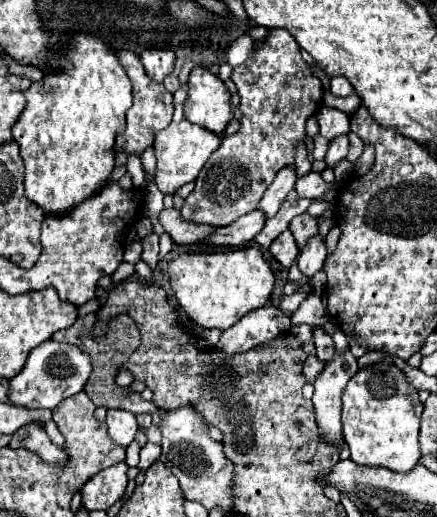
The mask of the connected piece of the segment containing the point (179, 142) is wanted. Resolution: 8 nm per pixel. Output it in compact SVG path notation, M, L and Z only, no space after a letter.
M181 84L181 88L173 94L173 104L175 104L175 114L171 124L165 130L159 130L155 134L155 156L157 156L157 168L155 168L155 184L159 186L159 190L163 194L173 194L179 186L193 182L197 178L197 174L201 172L203 164L207 162L207 158L219 148L221 138L207 132L205 128L199 128L195 124L191 124L185 116L183 116L183 102L187 98L187 84Z

